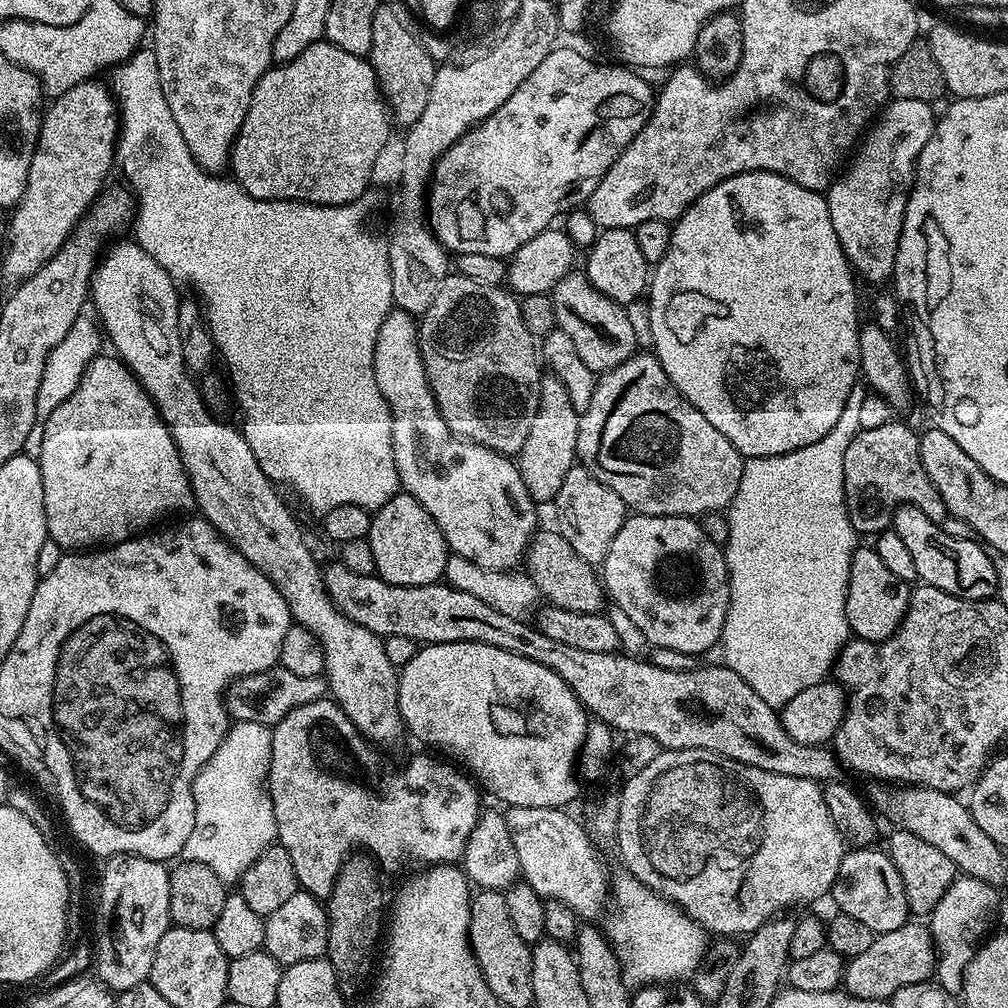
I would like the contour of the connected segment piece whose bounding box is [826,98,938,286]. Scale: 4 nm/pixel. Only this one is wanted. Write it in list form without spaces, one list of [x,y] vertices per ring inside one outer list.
[[[893,99],[881,111],[878,119],[871,125],[870,131],[863,137],[862,143],[855,153],[856,161],[854,161],[854,156],[851,163],[832,181],[826,193],[830,222],[834,222],[834,234],[838,234],[838,242],[846,254],[848,263],[861,277],[864,275],[870,283],[882,284],[878,286],[887,285],[884,283],[887,280],[889,283],[896,271],[896,255],[904,225],[904,216],[907,214],[908,197],[911,196],[913,185],[916,182],[916,163],[920,160],[924,147],[930,142],[936,131],[938,116],[937,113],[932,113],[932,108],[933,105],[927,100]]]

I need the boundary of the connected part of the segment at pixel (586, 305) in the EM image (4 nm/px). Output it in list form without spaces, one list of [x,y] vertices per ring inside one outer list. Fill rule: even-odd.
[[[583,273],[563,276],[553,288],[552,297],[557,327],[573,339],[582,362],[592,372],[603,374],[635,355],[637,340],[625,309],[593,287]]]

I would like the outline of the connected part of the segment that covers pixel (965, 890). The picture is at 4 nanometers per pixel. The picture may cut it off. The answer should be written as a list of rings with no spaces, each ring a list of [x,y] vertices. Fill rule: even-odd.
[[[960,874],[953,880],[946,894],[942,894],[942,902],[934,906],[930,917],[930,931],[932,942],[943,957],[936,961],[934,980],[942,986],[942,990],[946,990],[952,996],[959,997],[963,993],[966,966],[993,931],[992,919],[995,918],[996,907],[1000,904],[1000,896],[996,892],[999,892],[997,885]],[[944,956],[948,960],[944,960]]]

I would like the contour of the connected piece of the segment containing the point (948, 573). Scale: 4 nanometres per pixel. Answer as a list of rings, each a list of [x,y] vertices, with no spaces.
[[[912,504],[899,505],[890,517],[890,524],[898,534],[898,538],[902,538],[902,546],[906,546],[906,550],[914,562],[916,575],[923,583],[938,586],[938,590],[946,590],[946,594],[960,596],[963,600],[991,600],[996,596],[994,562],[975,539],[946,534],[946,530],[942,530],[938,524],[935,524],[930,518],[926,518],[926,514],[922,514],[922,510],[918,510]]]

